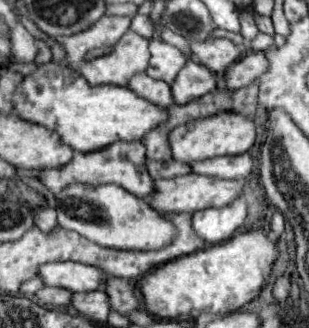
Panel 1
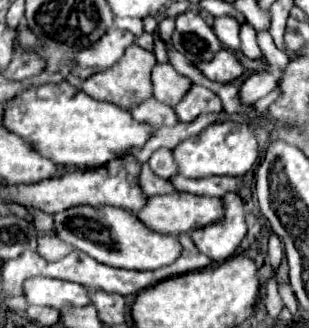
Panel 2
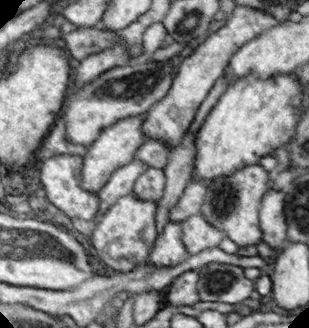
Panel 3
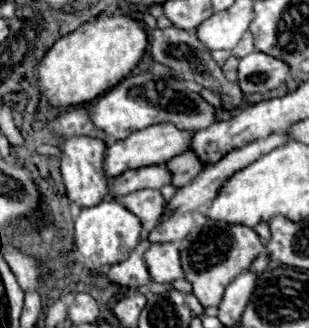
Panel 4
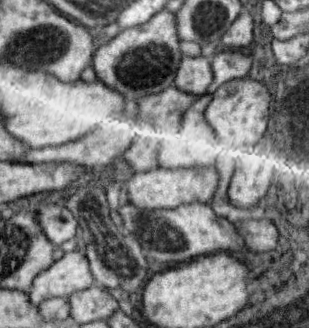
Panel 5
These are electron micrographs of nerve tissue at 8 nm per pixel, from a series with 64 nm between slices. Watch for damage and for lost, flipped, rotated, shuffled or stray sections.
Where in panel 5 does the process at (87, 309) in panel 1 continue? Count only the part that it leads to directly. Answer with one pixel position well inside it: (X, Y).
(85, 307)

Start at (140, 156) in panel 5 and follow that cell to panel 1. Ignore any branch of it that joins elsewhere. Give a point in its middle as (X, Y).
(157, 169)

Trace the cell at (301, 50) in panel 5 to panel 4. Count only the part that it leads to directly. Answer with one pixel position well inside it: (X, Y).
(83, 309)

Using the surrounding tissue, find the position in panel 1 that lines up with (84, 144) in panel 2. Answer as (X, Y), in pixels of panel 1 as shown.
(84, 127)

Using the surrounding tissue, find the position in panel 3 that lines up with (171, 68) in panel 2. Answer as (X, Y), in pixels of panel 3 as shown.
(218, 246)

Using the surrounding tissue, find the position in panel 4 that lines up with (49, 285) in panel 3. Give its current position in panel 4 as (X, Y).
(15, 239)

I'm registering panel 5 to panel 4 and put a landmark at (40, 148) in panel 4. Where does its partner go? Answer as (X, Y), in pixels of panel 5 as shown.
(285, 220)

